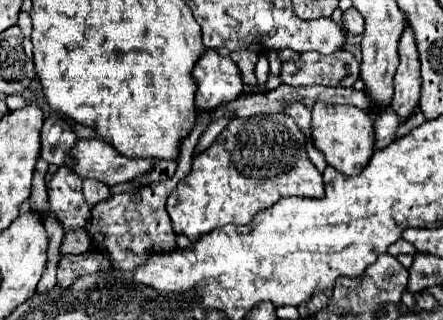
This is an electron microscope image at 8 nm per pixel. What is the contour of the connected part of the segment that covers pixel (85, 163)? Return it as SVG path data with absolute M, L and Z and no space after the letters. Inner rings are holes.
M77 140L65 164L85 178L95 178L107 186L121 182L131 182L135 176L149 172L157 160L151 158L125 158L121 152L113 150L105 140Z

